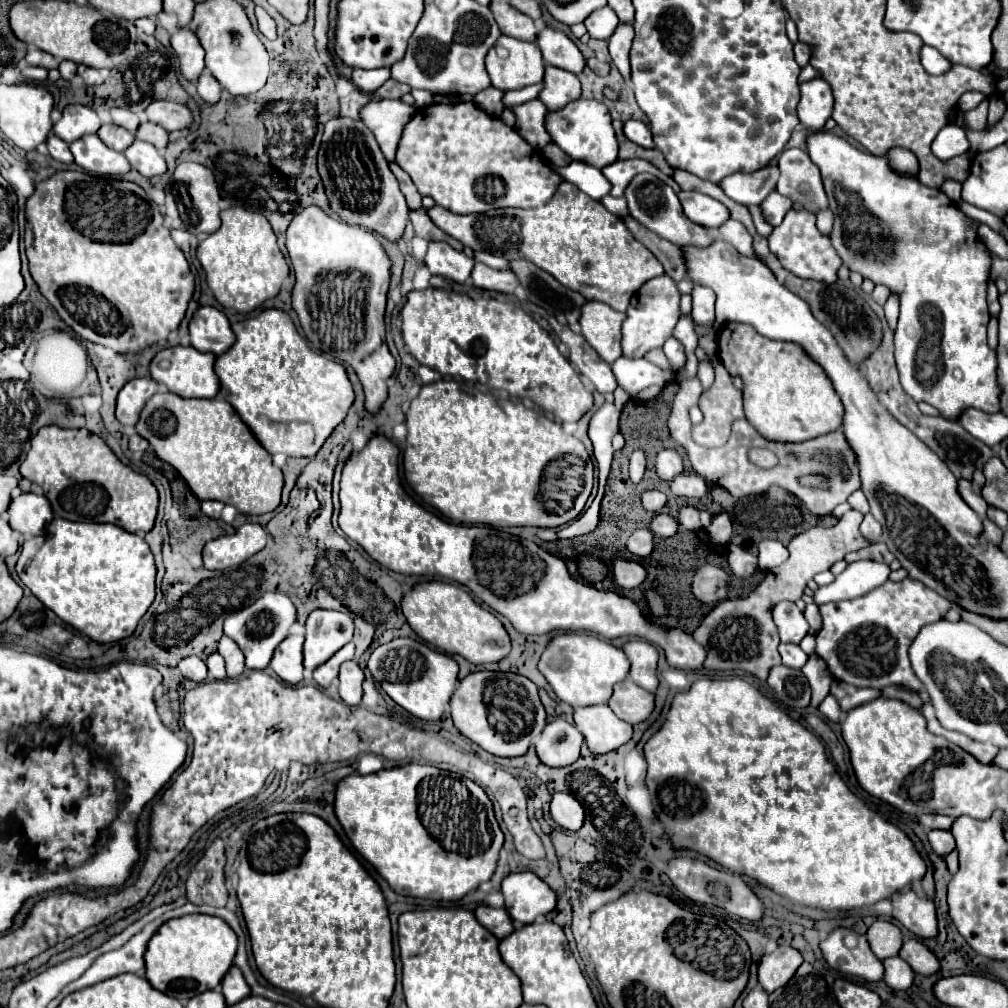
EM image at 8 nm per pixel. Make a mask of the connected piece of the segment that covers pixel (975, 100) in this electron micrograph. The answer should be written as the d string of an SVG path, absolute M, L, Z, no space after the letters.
M966 92L966 94L962 94L960 100L958 100L958 108L966 112L966 110L976 108L982 100L984 100L984 94L980 94L980 92Z

